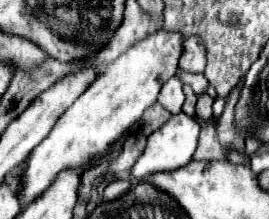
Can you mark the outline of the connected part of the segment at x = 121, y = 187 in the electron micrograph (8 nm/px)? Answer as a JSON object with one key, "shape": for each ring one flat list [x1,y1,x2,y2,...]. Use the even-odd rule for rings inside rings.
{"shape":[[112,180,112,182,104,188,104,198,106,198,106,200,116,200,116,198,124,196,124,192,128,192,128,188,132,188,130,180]]}

